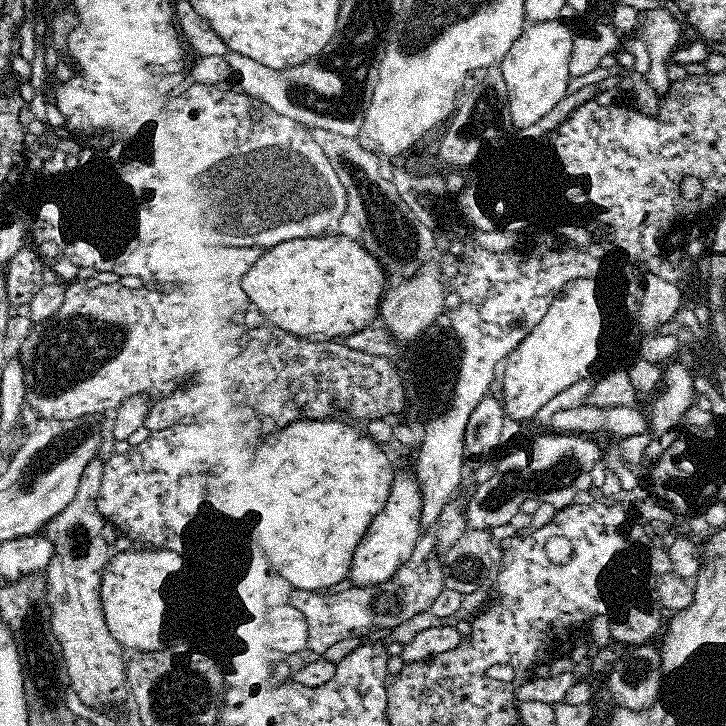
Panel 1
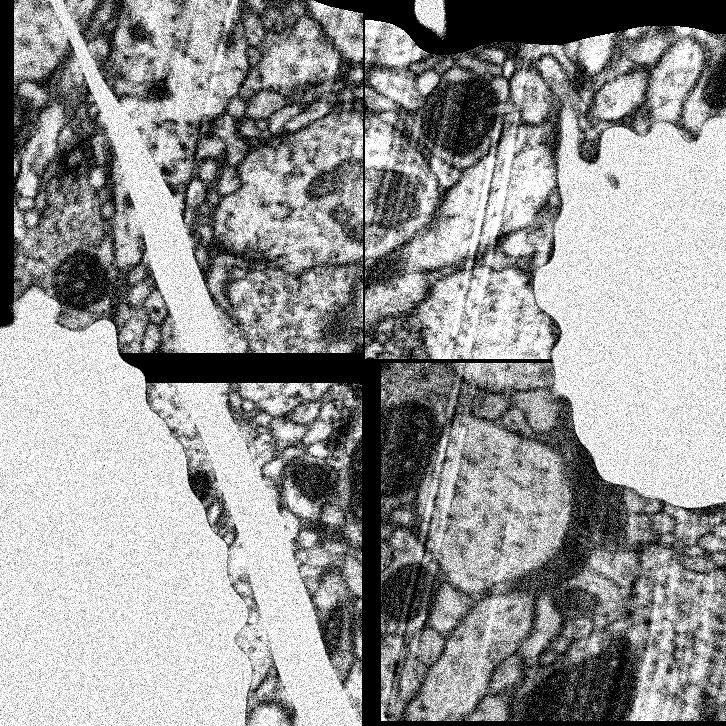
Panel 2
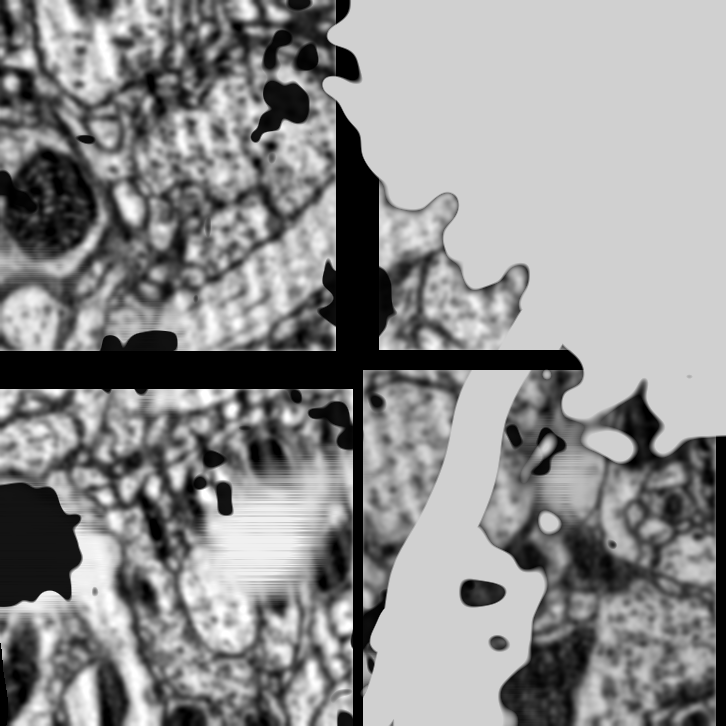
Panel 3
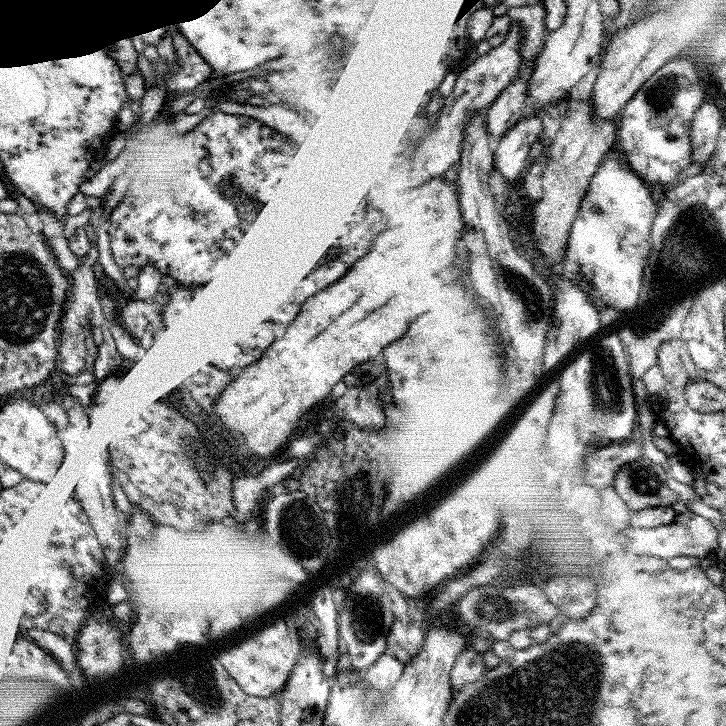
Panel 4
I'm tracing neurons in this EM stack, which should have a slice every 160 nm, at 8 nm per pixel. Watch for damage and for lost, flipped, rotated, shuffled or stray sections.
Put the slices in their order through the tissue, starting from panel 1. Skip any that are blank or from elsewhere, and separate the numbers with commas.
1, 2, 4, 3

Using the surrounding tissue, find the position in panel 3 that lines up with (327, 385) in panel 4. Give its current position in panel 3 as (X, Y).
(306, 291)

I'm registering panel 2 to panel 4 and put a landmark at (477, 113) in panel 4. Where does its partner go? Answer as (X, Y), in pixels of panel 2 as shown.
(539, 104)

